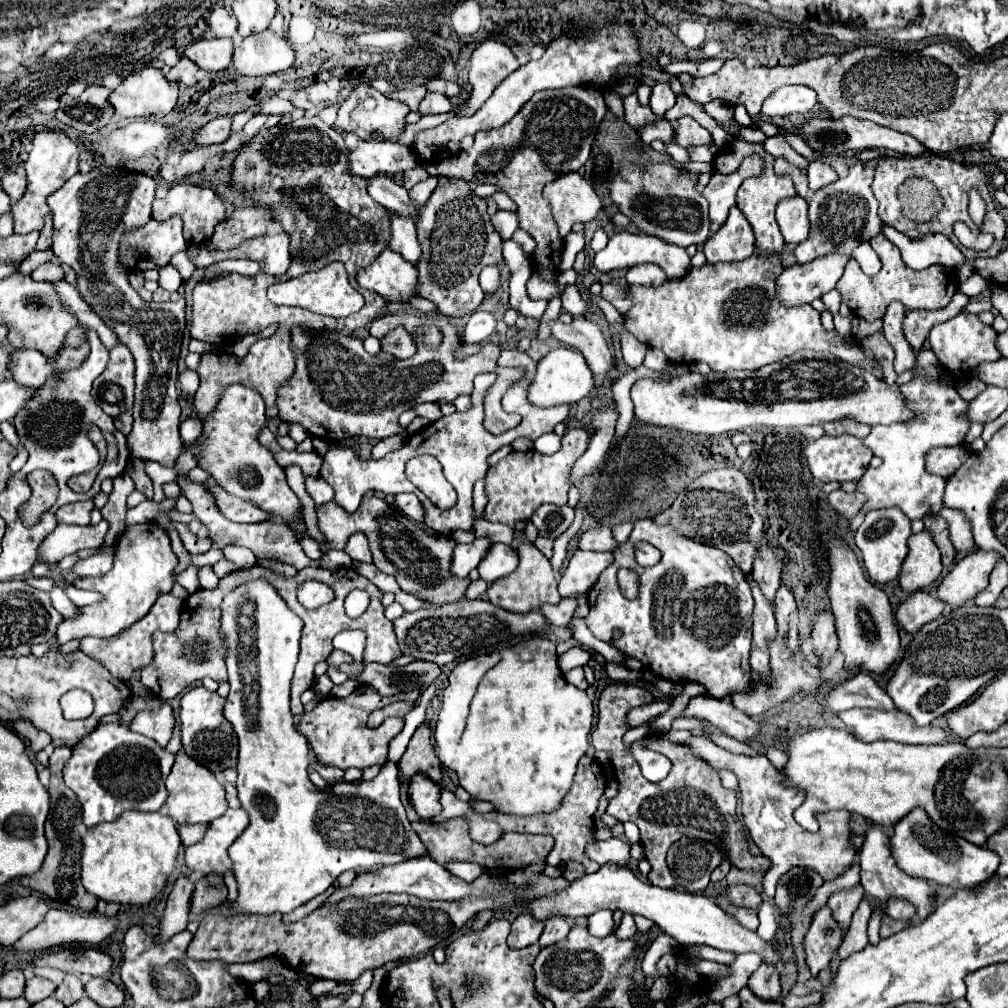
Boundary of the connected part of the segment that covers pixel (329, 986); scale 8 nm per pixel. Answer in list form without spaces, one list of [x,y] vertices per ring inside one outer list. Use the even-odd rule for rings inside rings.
[[[318,980],[318,982],[314,982],[314,984],[310,986],[310,992],[312,992],[312,996],[318,998],[320,994],[332,992],[336,986],[338,986],[338,982],[334,982],[334,980]]]

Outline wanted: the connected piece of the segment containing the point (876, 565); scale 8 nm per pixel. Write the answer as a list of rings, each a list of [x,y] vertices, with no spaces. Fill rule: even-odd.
[[[882,508],[882,510],[870,510],[856,530],[856,546],[862,550],[864,568],[872,582],[876,584],[888,584],[898,578],[902,562],[906,558],[906,540],[912,534],[910,520],[900,508]]]

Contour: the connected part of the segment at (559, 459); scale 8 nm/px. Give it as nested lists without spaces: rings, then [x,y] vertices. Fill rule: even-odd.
[[[581,426],[566,430],[562,436],[562,448],[552,454],[544,456],[536,450],[528,452],[514,452],[502,458],[496,466],[490,466],[486,474],[486,512],[484,518],[488,522],[502,522],[510,528],[516,526],[520,520],[530,520],[534,510],[542,504],[556,504],[564,506],[568,498],[568,490],[572,488],[570,476],[576,460],[586,452],[586,446],[590,444],[590,438],[594,433],[592,427]]]

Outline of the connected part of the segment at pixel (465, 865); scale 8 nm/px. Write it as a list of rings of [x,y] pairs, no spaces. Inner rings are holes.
[[[454,862],[446,866],[454,876],[466,880],[466,882],[474,882],[478,876],[484,874],[484,868],[480,864],[472,864],[472,862]]]

